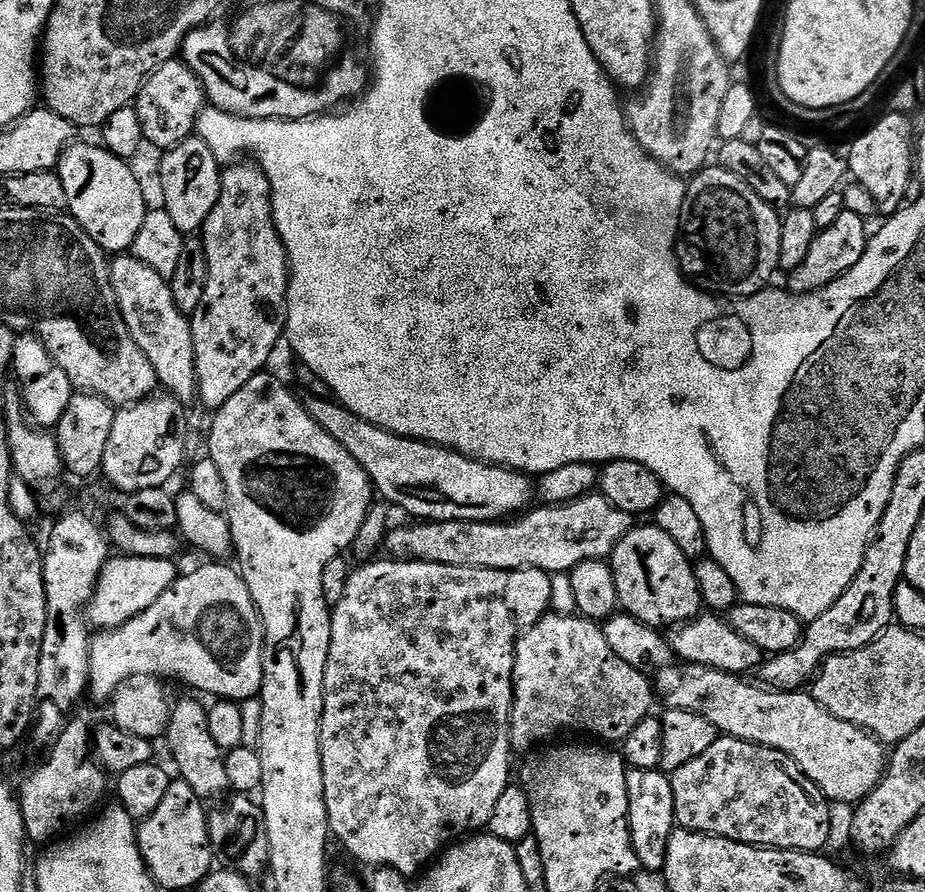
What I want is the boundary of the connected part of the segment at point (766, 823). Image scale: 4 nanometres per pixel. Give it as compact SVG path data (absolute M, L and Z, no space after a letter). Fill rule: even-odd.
M721 735L719 740L706 750L706 754L701 754L699 758L694 758L694 762L686 762L678 771L671 773L672 789L674 790L674 814L679 827L688 832L701 832L707 836L721 836L727 840L733 840L739 844L755 844L762 848L780 848L784 852L815 852L824 850L828 844L828 839L832 836L832 808L833 805L822 794L822 790L798 766L798 762L791 760L786 754L782 754L773 748L767 748L761 744L751 744L745 740L739 740L733 736Z

